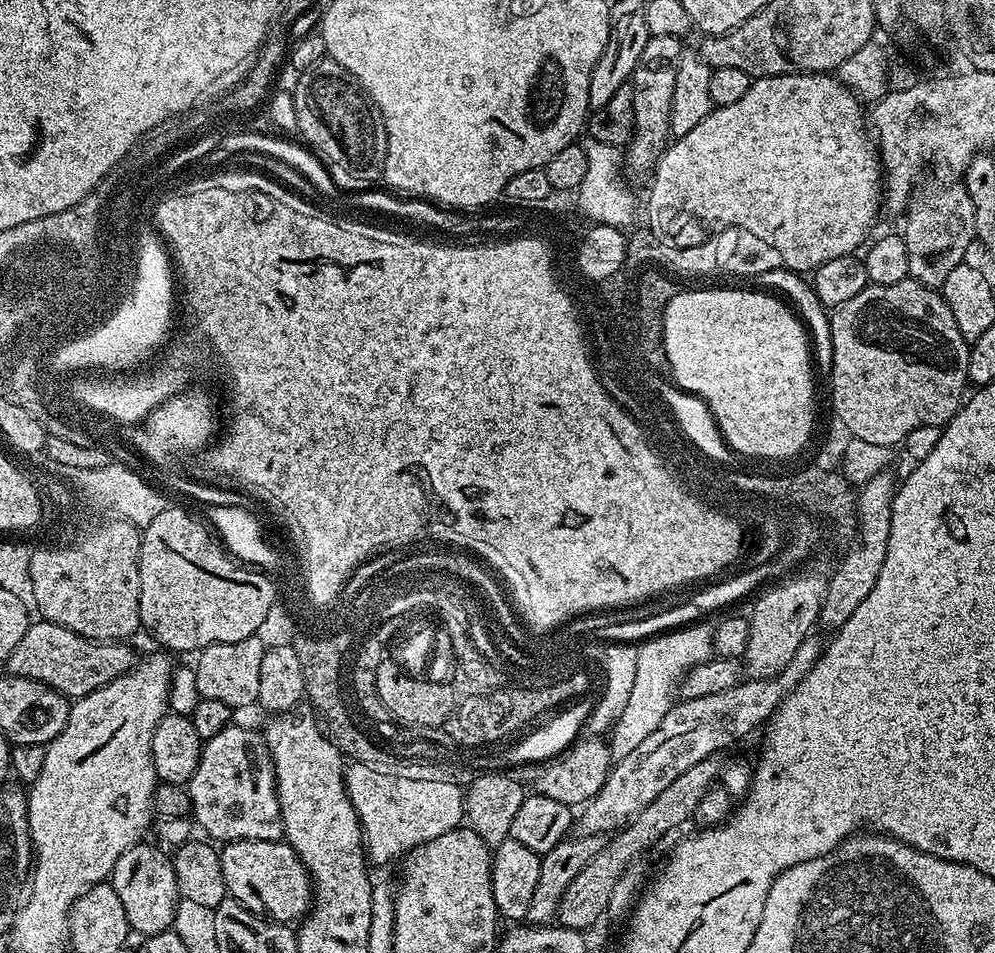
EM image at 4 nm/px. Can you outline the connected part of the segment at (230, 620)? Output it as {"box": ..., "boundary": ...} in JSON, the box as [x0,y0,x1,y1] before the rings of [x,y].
{"box":[140,510,278,654],"boundary":[[[162,510],[158,518],[142,530],[140,538],[140,622],[143,631],[176,652],[191,654],[211,644],[242,642],[242,638],[257,635],[271,604],[278,599],[277,585],[268,581],[263,571],[233,559],[224,544],[195,518],[191,511]]]}

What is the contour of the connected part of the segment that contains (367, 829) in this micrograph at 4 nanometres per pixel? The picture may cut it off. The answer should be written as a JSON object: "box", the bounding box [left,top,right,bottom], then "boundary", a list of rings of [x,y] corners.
{"box":[344,762,465,865],"boundary":[[[352,762],[347,765],[344,774],[344,789],[348,791],[348,797],[350,802],[354,806],[356,811],[356,816],[360,819],[360,830],[364,834],[364,847],[366,849],[366,856],[373,865],[376,864],[388,864],[391,860],[399,861],[402,857],[407,855],[407,852],[412,848],[417,848],[420,844],[425,844],[430,842],[434,838],[438,838],[442,834],[446,834],[450,830],[461,827],[462,821],[465,819],[465,789],[455,784],[457,782],[452,778],[427,778],[428,780],[423,780],[419,775],[414,778],[402,778],[395,777],[394,774],[384,774],[379,773],[377,770],[371,768],[371,766],[366,764],[360,764],[357,762]]]}

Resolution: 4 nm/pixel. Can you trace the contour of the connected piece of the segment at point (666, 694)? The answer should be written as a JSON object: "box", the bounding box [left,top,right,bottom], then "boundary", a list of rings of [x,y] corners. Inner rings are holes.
{"box":[610,624,713,761],"boundary":[[[700,624],[696,628],[696,640],[700,645],[684,644],[688,636],[687,627],[678,627],[675,630],[665,631],[651,638],[645,639],[638,648],[638,671],[634,674],[634,687],[630,689],[630,698],[626,702],[626,710],[622,710],[622,718],[612,727],[610,733],[610,747],[613,761],[626,758],[631,754],[666,718],[673,699],[672,687],[677,687],[678,681],[695,667],[713,655],[711,643],[713,629]],[[612,739],[612,740],[611,740]]]}

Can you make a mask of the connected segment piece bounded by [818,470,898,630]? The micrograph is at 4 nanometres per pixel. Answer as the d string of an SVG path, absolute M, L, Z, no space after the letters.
M885 470L874 474L866 481L858 492L858 503L855 505L854 522L856 522L856 537L848 548L848 553L840 560L840 565L827 577L828 590L824 593L824 601L820 607L819 627L835 630L841 628L862 606L866 594L874 590L874 582L878 582L878 574L882 570L882 562L886 562L886 550L890 538L890 522L892 521L892 499L896 497L898 487L897 477L891 476L891 471Z

